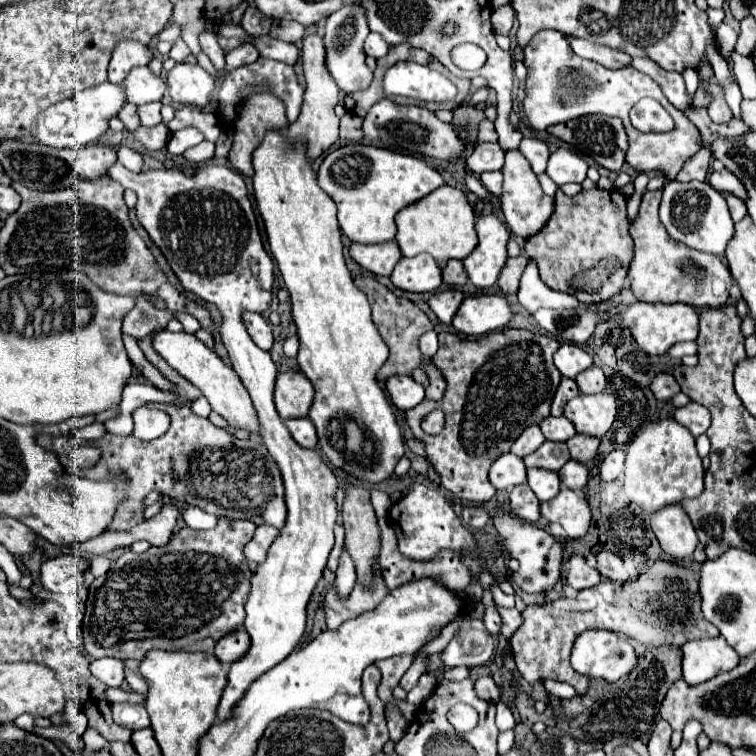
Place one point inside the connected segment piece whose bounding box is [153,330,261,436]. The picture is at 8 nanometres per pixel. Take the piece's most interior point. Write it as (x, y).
(190, 357)

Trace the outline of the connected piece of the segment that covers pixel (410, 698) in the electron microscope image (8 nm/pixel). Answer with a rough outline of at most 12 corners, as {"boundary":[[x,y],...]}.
{"boundary":[[423,674],[405,702],[421,706],[435,690],[435,676]]}

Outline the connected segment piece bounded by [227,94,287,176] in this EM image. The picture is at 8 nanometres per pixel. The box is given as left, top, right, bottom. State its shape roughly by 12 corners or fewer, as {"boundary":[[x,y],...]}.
{"boundary":[[249,96],[233,124],[229,162],[253,174],[251,154],[267,130],[287,126],[285,104]]}

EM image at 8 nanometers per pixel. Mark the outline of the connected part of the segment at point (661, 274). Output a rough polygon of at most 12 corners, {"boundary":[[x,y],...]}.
{"boundary":[[661,190],[629,222],[635,298],[725,306],[725,258],[671,240]]}

